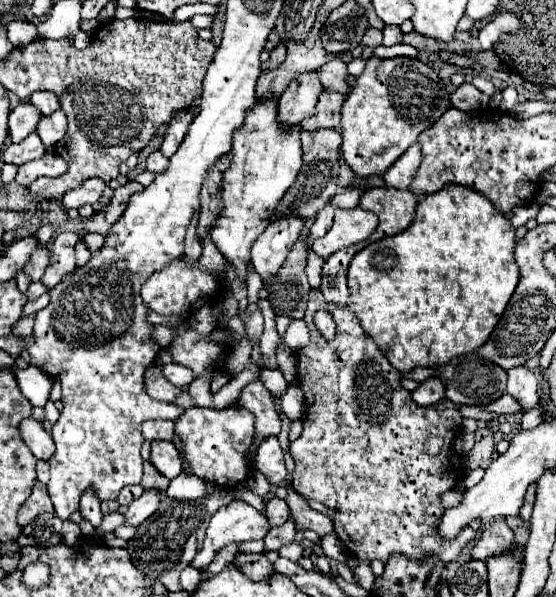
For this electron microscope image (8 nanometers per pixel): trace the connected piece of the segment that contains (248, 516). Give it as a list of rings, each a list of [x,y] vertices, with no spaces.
[[[229,503],[221,507],[209,521],[203,549],[191,561],[199,571],[207,571],[213,557],[229,543],[239,541],[257,541],[263,539],[269,530],[265,516],[257,515],[255,508],[247,503]]]

